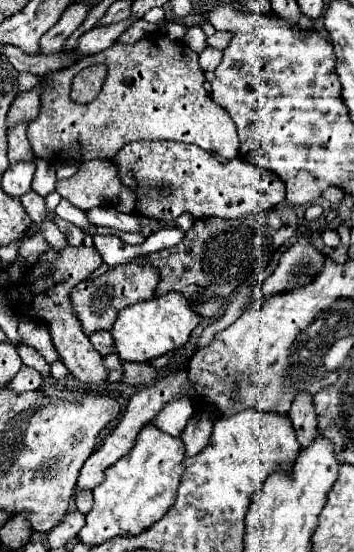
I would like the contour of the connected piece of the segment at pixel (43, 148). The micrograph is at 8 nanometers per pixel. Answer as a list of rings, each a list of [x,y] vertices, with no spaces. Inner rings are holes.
[[[156,33],[132,45],[114,43],[102,53],[90,55],[68,69],[56,71],[42,95],[42,111],[36,121],[28,125],[28,141],[38,159],[60,159],[60,161],[90,161],[90,159],[112,159],[126,143],[132,141],[184,141],[194,143],[210,153],[224,159],[238,157],[238,135],[230,115],[212,101],[204,89],[204,71],[198,65],[198,53],[194,53],[182,41],[172,41],[168,35]],[[88,63],[104,63],[108,75],[104,79],[100,95],[92,103],[74,103],[70,99],[70,85],[74,75],[88,67]]]

